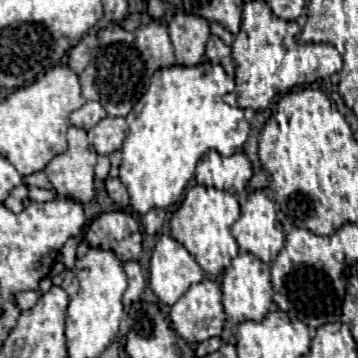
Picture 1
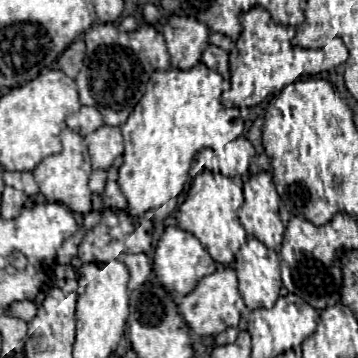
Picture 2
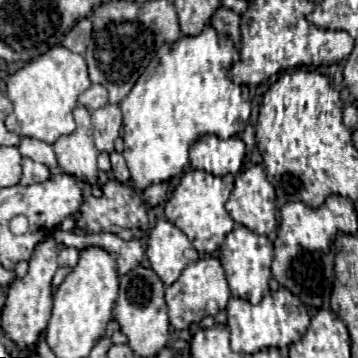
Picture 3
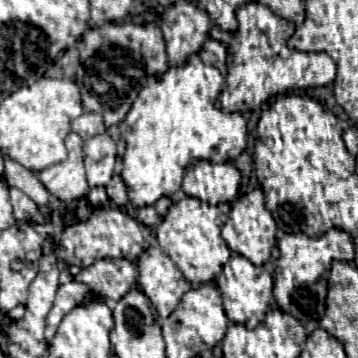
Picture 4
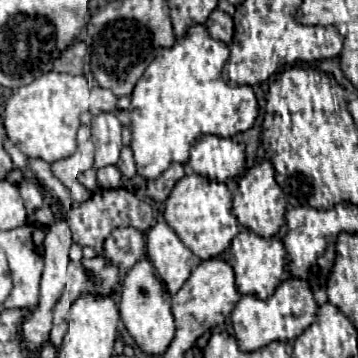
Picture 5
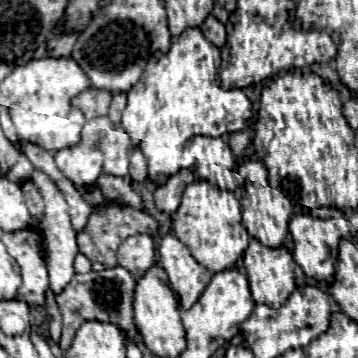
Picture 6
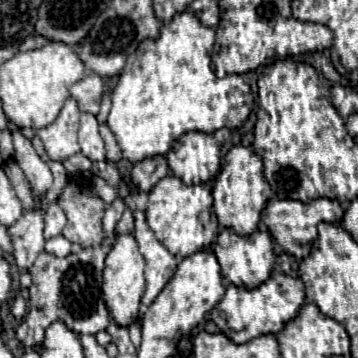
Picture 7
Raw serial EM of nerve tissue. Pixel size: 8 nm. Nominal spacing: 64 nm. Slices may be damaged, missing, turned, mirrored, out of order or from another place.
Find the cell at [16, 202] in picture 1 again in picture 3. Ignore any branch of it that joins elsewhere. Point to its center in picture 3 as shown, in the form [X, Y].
[34, 173]

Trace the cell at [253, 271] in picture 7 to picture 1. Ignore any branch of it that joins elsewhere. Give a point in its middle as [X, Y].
[248, 293]

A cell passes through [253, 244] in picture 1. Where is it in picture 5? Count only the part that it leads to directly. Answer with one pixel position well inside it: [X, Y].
[259, 203]

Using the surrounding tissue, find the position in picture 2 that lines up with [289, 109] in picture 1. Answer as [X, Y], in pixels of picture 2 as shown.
[293, 100]

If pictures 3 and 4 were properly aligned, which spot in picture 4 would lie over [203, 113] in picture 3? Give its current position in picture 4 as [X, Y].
[195, 142]

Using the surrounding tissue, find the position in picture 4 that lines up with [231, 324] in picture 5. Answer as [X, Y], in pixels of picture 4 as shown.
[221, 348]

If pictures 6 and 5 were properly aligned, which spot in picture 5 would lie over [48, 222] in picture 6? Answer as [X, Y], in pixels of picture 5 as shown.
[46, 225]

